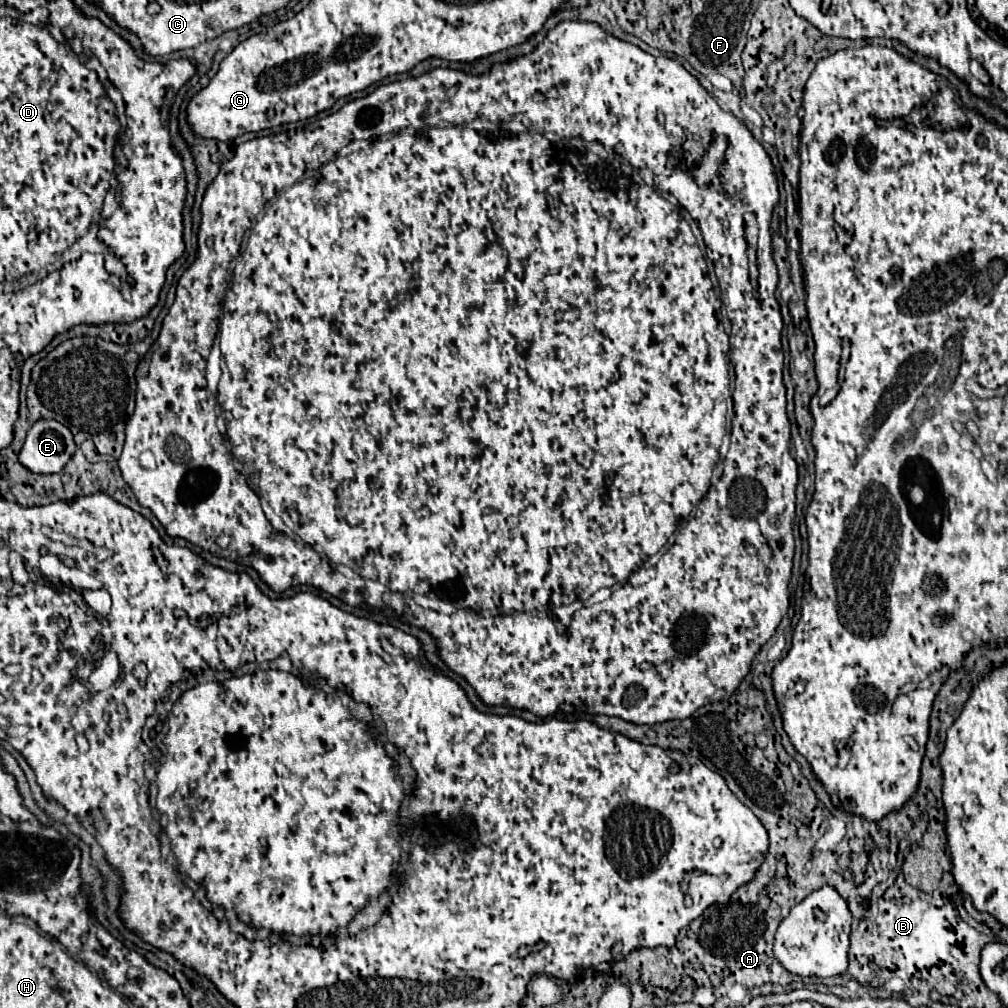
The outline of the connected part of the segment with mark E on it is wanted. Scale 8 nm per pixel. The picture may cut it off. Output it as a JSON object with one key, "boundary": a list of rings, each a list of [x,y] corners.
{"boundary":[[[39,419],[27,433],[19,461],[33,473],[59,473],[73,453],[71,431],[55,419]]]}

